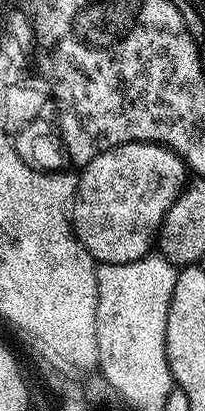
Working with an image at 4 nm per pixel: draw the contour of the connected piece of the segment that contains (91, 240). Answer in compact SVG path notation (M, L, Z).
M133 141L104 151L81 170L72 206L74 234L95 262L115 265L138 261L151 252L166 213L187 184L186 162L164 145Z

